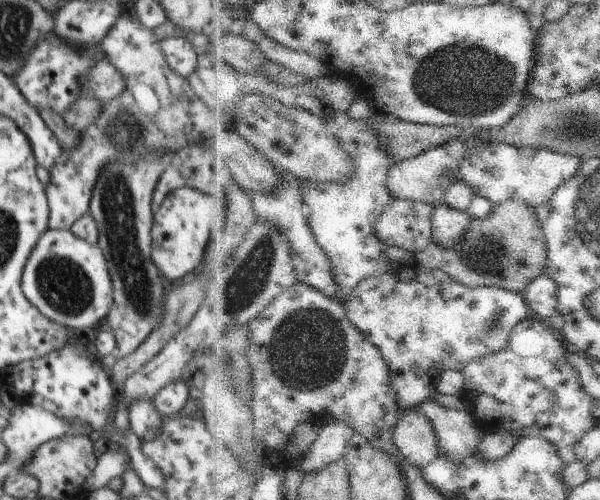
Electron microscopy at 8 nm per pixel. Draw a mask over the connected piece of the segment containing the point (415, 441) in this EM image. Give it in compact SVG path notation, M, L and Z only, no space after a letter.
M420 409L403 412L394 442L408 463L427 468L440 456L440 436L435 423Z

